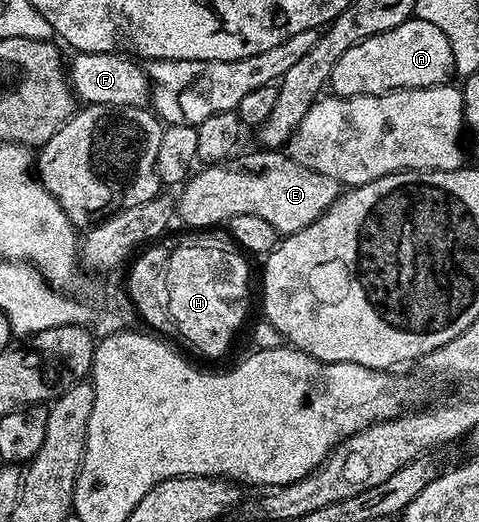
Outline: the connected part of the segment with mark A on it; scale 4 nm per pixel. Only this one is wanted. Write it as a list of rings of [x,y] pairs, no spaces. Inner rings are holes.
[[[415,16],[398,24],[398,28],[390,28],[390,32],[378,32],[378,36],[370,36],[342,52],[334,64],[334,72],[330,79],[330,90],[335,97],[349,98],[363,94],[389,94],[391,90],[417,90],[431,86],[443,86],[453,77],[456,65],[454,52],[450,48],[450,40],[440,29],[434,28],[426,20]]]

